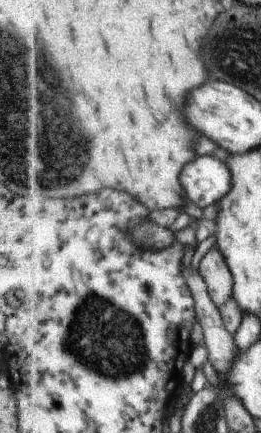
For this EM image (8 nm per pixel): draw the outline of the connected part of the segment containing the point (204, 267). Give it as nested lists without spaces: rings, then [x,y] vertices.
[[[217,245],[211,247],[203,256],[199,271],[206,281],[212,300],[218,306],[226,304],[233,297],[235,278],[223,251]]]

